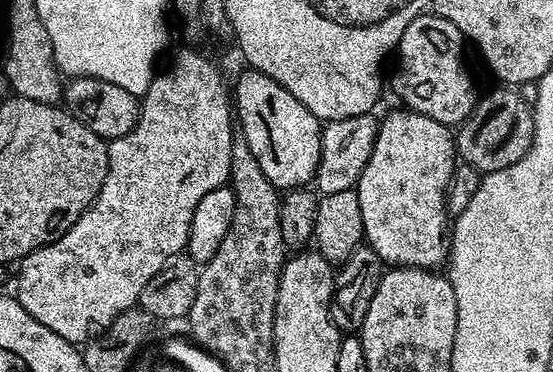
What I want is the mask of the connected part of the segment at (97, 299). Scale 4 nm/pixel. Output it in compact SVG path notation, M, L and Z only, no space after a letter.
M194 48L184 49L171 62L170 69L167 72L159 71L155 75L154 80L148 86L148 90L140 98L138 121L134 129L120 138L109 141L108 174L104 178L104 186L100 186L100 194L90 203L90 209L56 242L28 254L17 265L18 292L16 291L16 299L22 303L24 310L28 310L28 314L32 314L32 318L36 318L36 322L48 326L48 330L60 334L60 338L64 338L69 344L75 346L85 345L94 337L102 335L108 325L121 312L126 312L139 303L144 286L148 286L148 282L152 282L152 278L156 278L156 274L173 256L179 255L185 249L192 226L192 214L196 214L197 204L202 201L204 194L209 194L211 190L223 187L230 179L232 142L235 135L236 116L232 111L232 92L228 87L228 80L226 84L221 70L204 53L197 52Z

